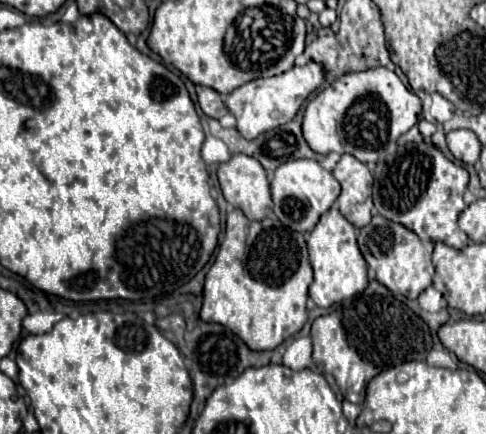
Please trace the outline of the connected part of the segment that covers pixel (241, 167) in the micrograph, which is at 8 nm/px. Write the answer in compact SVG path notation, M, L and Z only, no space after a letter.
M234 154L218 166L218 182L224 198L240 208L248 220L264 220L272 212L270 186L264 168L252 156Z

